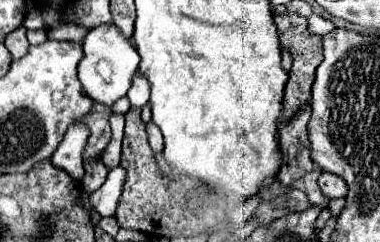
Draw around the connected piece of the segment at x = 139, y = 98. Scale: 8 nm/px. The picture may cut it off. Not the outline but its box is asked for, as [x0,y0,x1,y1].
[127,72,149,108]

